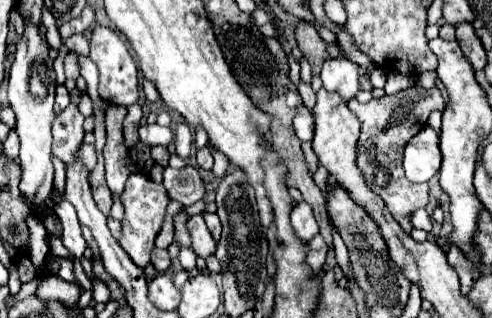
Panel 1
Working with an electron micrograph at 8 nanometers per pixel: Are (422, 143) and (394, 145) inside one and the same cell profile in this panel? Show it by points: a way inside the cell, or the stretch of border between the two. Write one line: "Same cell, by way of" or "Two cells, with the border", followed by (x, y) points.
Two cells, with the border (427, 125), (411, 141), (408, 141), (408, 144), (406, 145), (403, 154), (403, 168), (406, 177), (412, 183), (427, 184)

